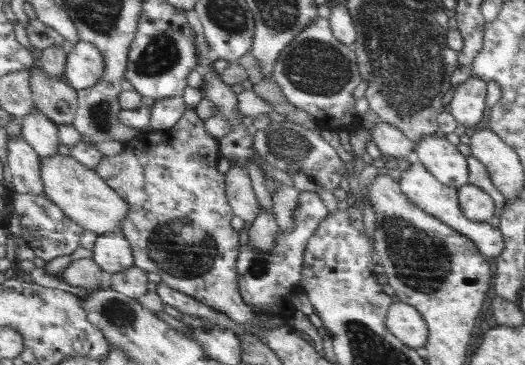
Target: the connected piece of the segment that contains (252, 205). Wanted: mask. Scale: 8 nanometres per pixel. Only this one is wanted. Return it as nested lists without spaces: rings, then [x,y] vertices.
[[[233,161],[232,168],[227,172],[227,180],[229,201],[237,216],[254,223],[263,208],[244,163]]]

